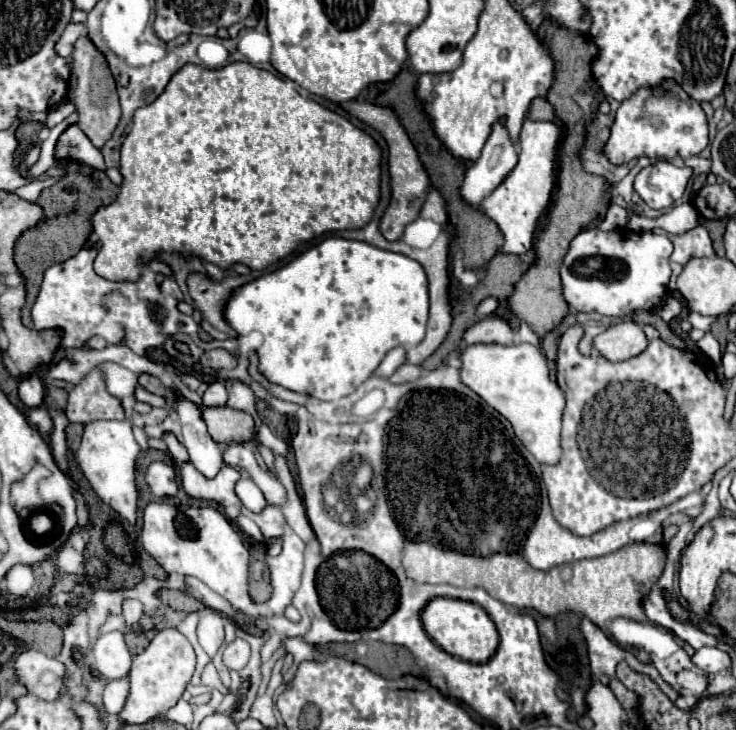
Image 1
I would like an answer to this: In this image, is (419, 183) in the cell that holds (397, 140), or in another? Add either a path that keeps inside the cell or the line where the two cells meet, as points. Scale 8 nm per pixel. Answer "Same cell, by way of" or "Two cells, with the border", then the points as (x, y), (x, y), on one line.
Same cell, by way of (411, 157)

